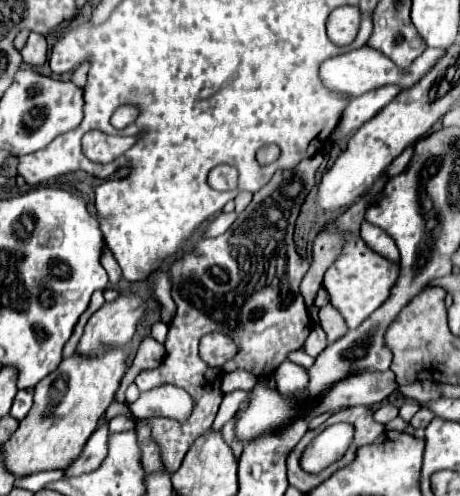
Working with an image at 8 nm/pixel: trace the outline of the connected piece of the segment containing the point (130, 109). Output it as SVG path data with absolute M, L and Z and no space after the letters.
M120 106L120 108L112 114L110 124L112 124L114 128L122 130L122 128L126 128L130 122L134 122L136 116L138 116L138 110L136 110L134 106Z

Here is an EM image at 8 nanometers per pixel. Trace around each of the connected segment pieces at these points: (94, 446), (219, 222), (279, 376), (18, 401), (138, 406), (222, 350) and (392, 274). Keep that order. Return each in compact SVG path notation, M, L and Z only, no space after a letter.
M100 424L96 432L88 438L80 458L66 470L66 476L78 476L78 474L96 470L108 454L108 436L110 436L108 424Z
M230 212L230 214L220 214L220 216L216 216L214 220L212 220L212 224L206 228L206 234L204 236L208 236L208 238L214 238L214 236L218 236L218 234L224 234L230 226L232 226L232 222L236 220L236 212Z
M286 360L276 368L274 380L276 380L276 388L280 394L292 394L294 390L304 388L304 384L308 382L308 374L302 366Z
M20 390L14 398L14 404L12 404L12 410L10 414L16 418L16 420L22 420L32 408L32 394L26 392L26 390Z
M160 386L150 392L142 392L140 398L130 404L130 412L144 420L150 416L170 416L176 420L186 420L192 412L192 398L178 386Z
M212 332L201 338L199 354L206 364L222 366L238 354L238 344L230 336L222 336L222 332Z
M348 236L340 258L324 274L324 288L330 294L330 304L342 314L342 318L346 322L346 328L354 330L376 308L380 308L386 302L386 298L390 298L392 286L396 284L398 276L400 276L400 268L394 262L390 262L390 260L382 258L380 254L372 252L362 242L362 238Z

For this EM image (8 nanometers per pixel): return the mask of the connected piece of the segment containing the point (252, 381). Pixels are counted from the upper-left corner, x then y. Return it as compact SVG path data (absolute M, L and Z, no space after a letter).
M234 370L222 378L222 390L232 392L232 390L252 390L256 386L258 378L246 370Z

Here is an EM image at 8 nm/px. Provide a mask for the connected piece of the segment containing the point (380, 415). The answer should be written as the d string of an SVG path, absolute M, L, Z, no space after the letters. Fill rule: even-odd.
M386 402L386 404L382 404L380 408L376 408L376 412L374 412L374 420L378 420L380 424L388 424L392 418L396 418L398 416L398 408L394 406L394 404L390 404L390 402Z

